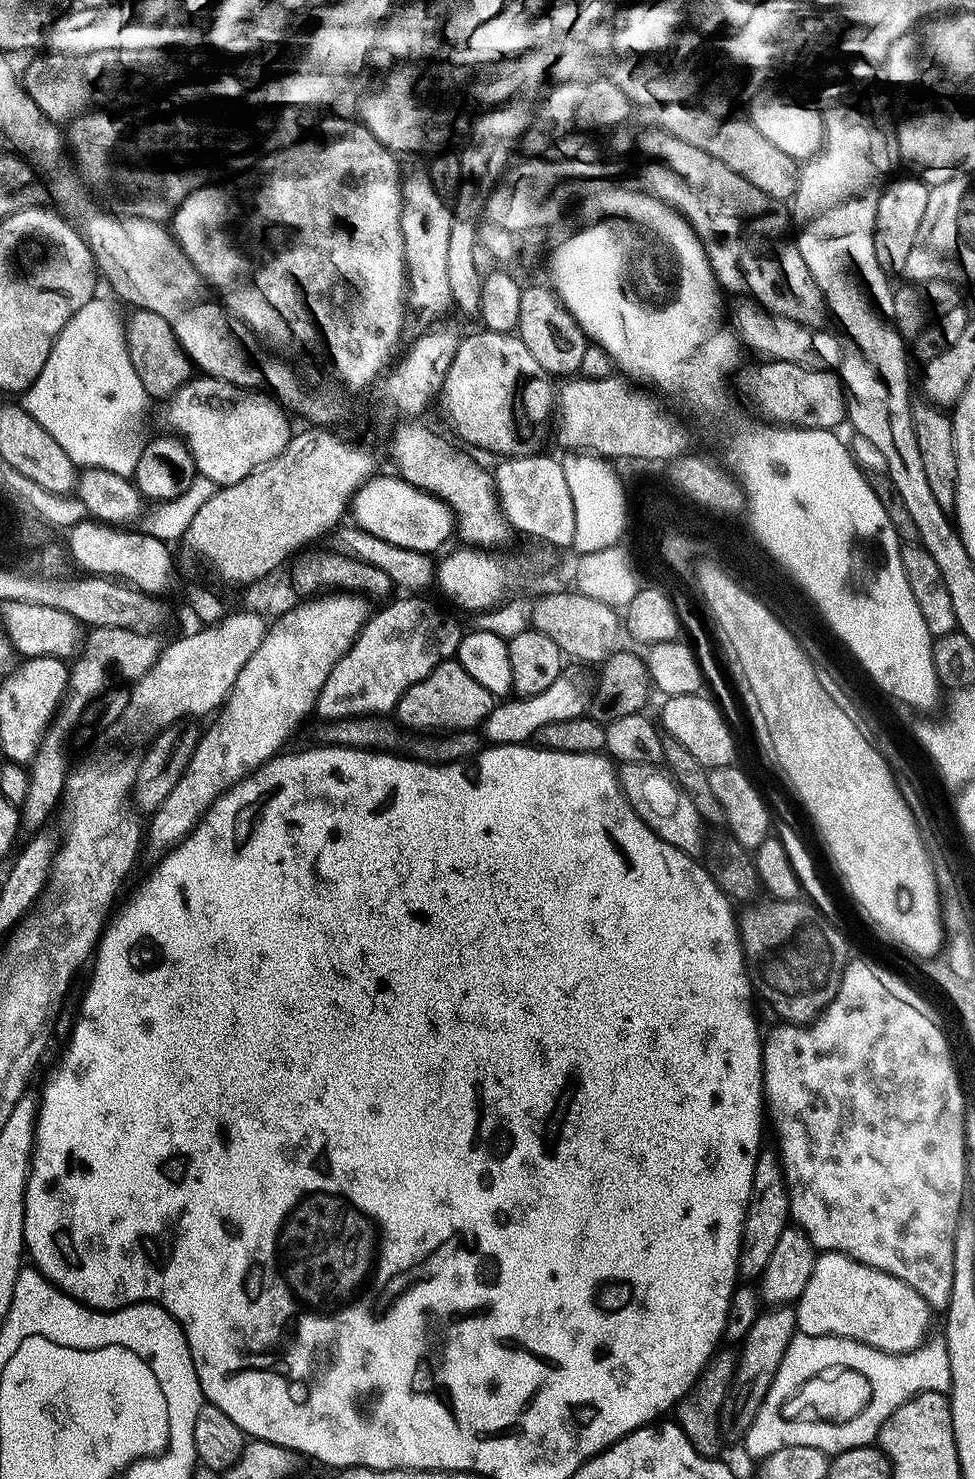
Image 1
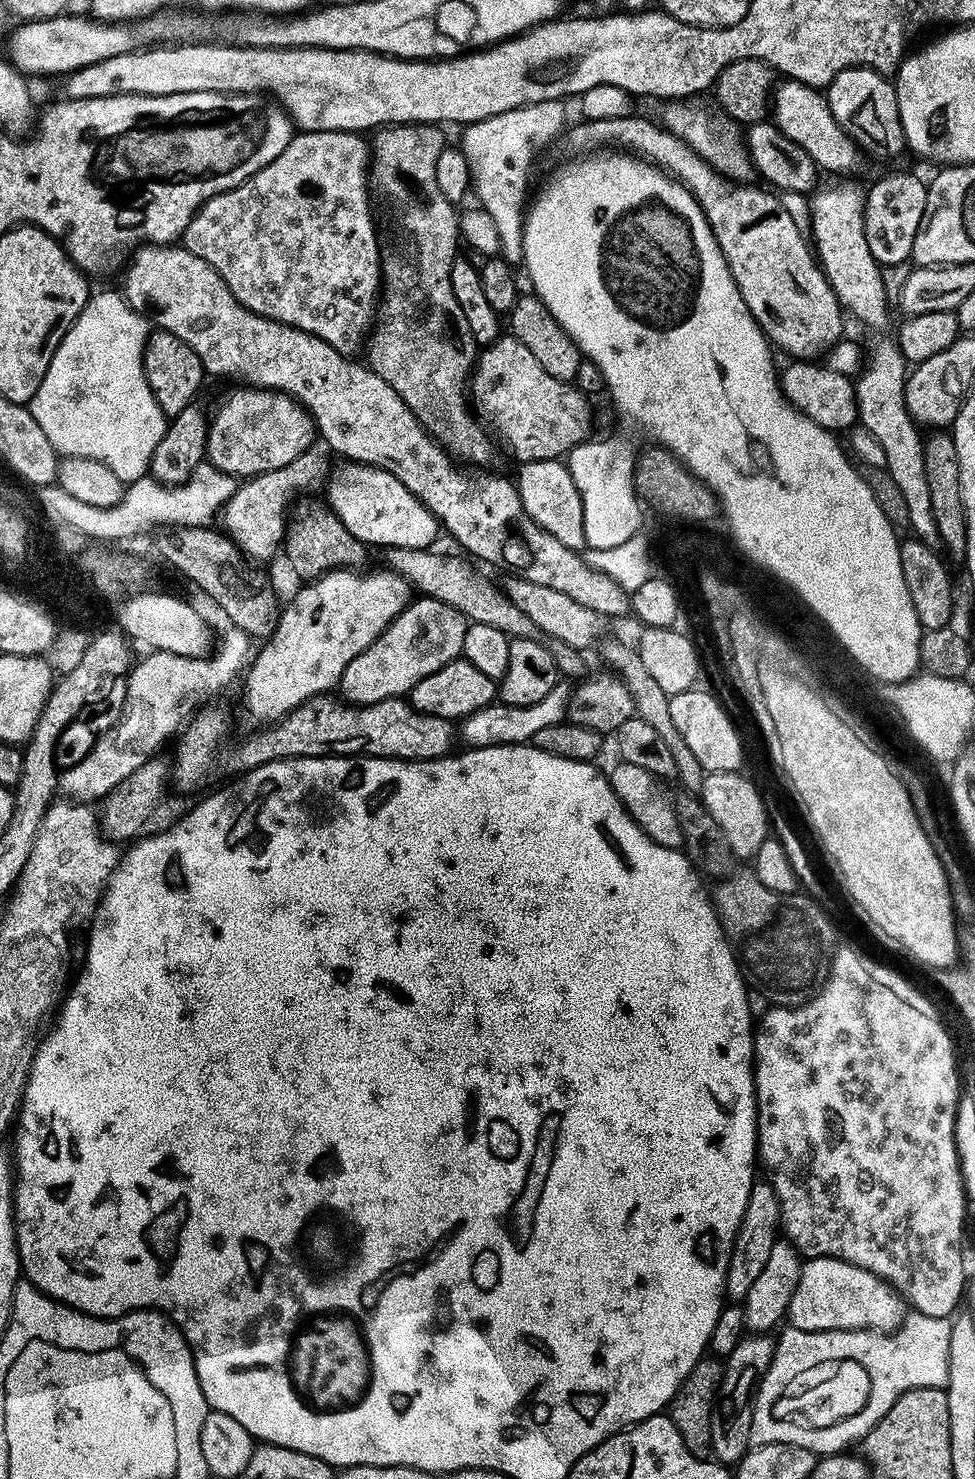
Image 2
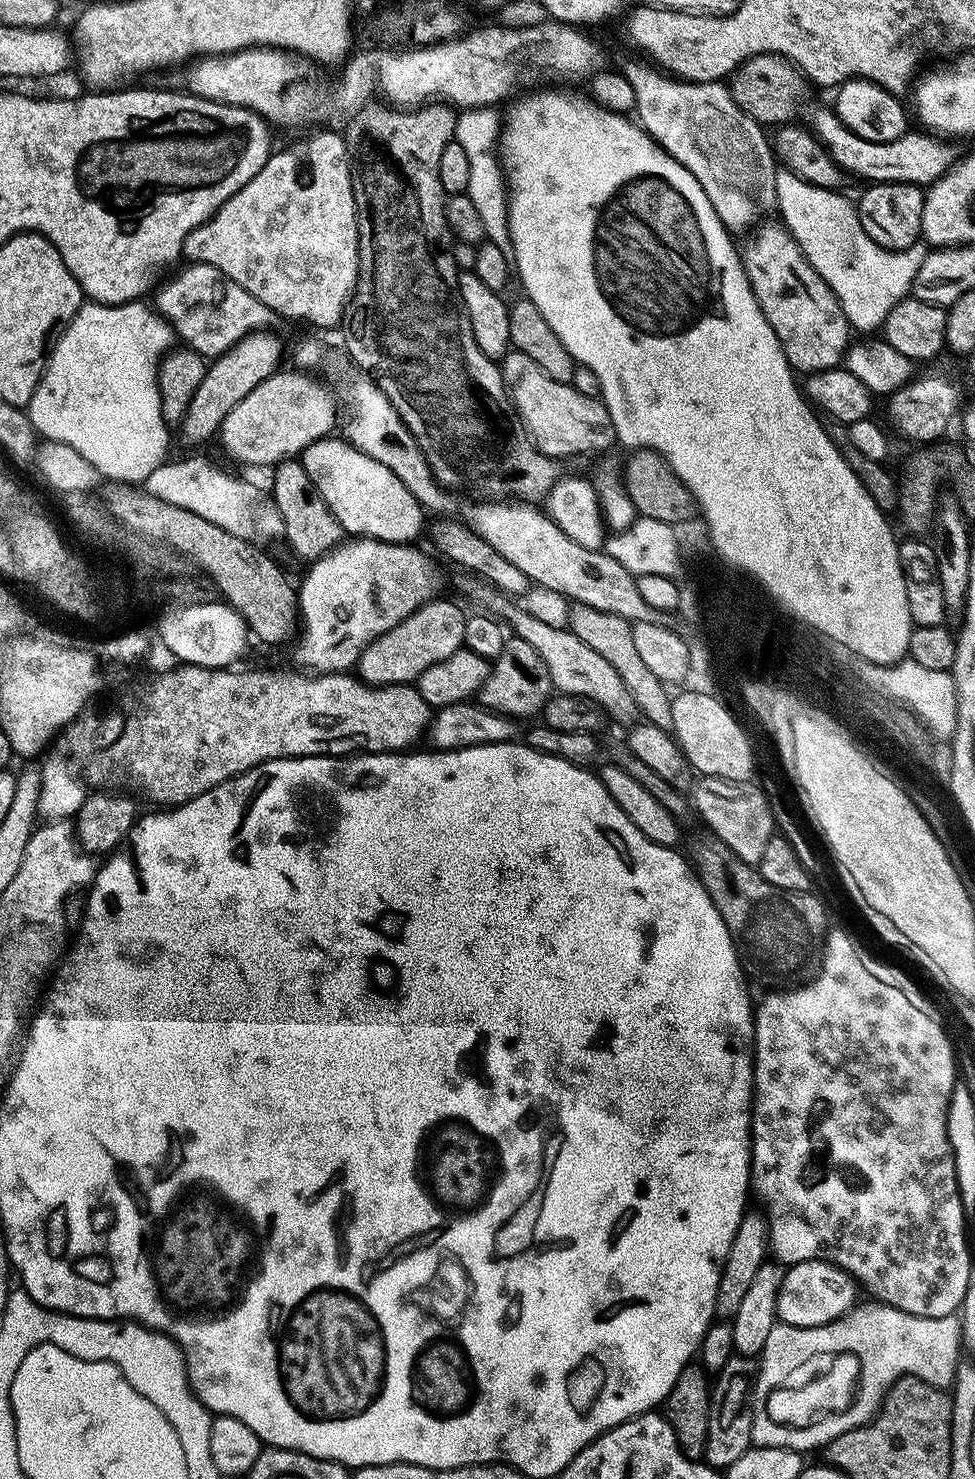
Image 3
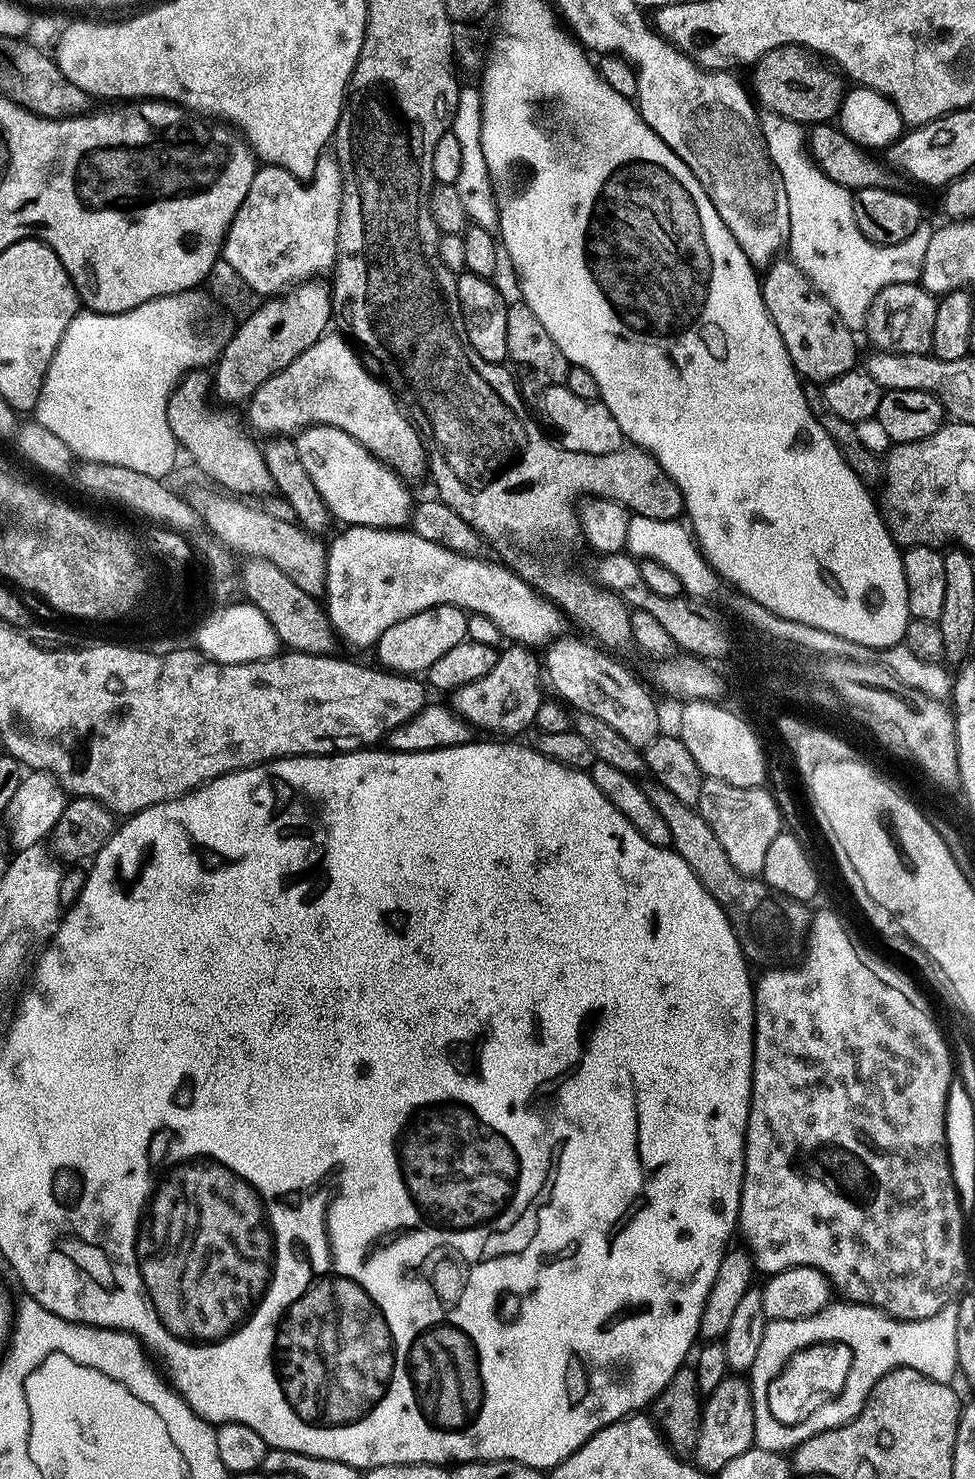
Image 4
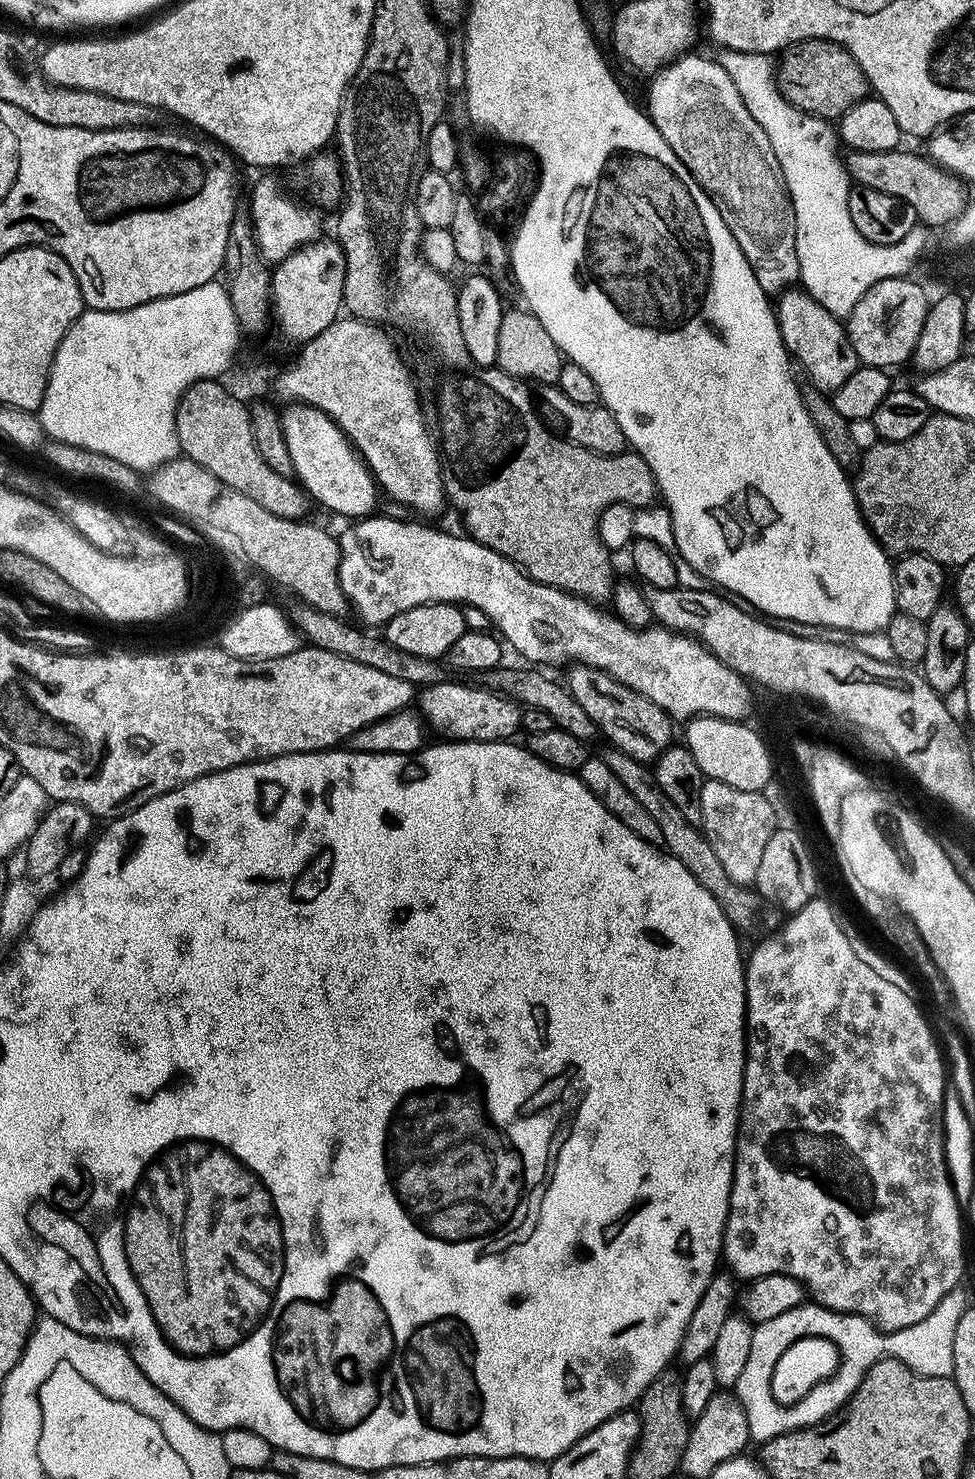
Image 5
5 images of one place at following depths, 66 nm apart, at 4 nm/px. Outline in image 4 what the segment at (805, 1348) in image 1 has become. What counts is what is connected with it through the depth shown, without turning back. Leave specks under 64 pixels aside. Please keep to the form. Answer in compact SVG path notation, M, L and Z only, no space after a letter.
M829 1303L828 1307L823 1308L818 1314L806 1318L770 1320L765 1323L762 1343L758 1349L758 1358L754 1358L754 1366L750 1369L755 1447L765 1448L767 1452L784 1454L794 1449L801 1440L810 1439L821 1427L821 1418L804 1422L803 1428L798 1430L790 1426L778 1426L774 1413L766 1406L764 1386L770 1380L772 1370L790 1368L796 1358L786 1358L788 1350L794 1350L802 1344L822 1338L822 1340L828 1340L834 1344L822 1344L820 1348L838 1344L849 1348L850 1365L856 1377L855 1382L846 1386L838 1398L839 1419L844 1422L854 1419L860 1413L864 1401L868 1399L869 1386L878 1383L880 1377L892 1368L913 1368L943 1384L952 1384L957 1379L958 1310L955 1303L942 1306L942 1310L938 1310L938 1314L921 1320L894 1320L885 1312L881 1312L878 1308L872 1308L868 1304L836 1303Z

